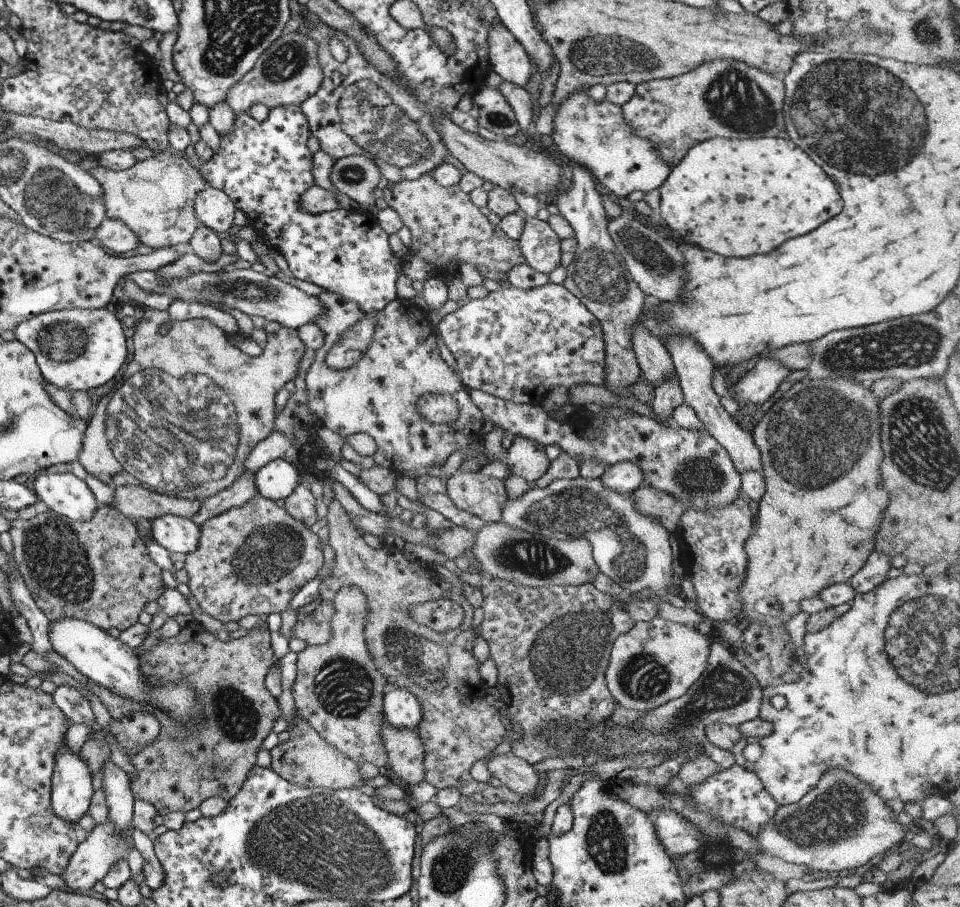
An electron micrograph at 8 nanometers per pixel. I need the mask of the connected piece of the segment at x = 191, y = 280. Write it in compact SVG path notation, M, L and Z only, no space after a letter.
M141 270L128 275L136 286L145 292L157 292L157 295L167 294L173 296L173 300L181 302L203 302L212 308L223 310L239 310L248 317L259 316L265 321L279 323L283 327L297 330L303 324L313 323L319 316L325 316L327 308L317 300L317 296L305 294L287 282L281 282L275 276L267 276L255 270L227 270L221 274L203 273L191 274L187 278L179 280L167 280L161 282L155 271Z

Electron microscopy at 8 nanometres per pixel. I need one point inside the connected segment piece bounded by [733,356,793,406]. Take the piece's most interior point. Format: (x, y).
(763, 379)

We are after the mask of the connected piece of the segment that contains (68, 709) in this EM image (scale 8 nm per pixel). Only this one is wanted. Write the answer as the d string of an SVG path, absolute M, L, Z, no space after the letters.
M61 684L55 688L55 692L52 694L53 704L63 712L63 715L73 723L85 724L90 726L91 730L99 729L95 723L95 718L89 702L85 696L81 695L81 692L69 684Z

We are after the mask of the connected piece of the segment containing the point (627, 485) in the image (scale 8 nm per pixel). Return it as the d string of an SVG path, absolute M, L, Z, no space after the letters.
M625 460L609 466L599 480L613 492L632 492L642 484L643 474L635 462Z

